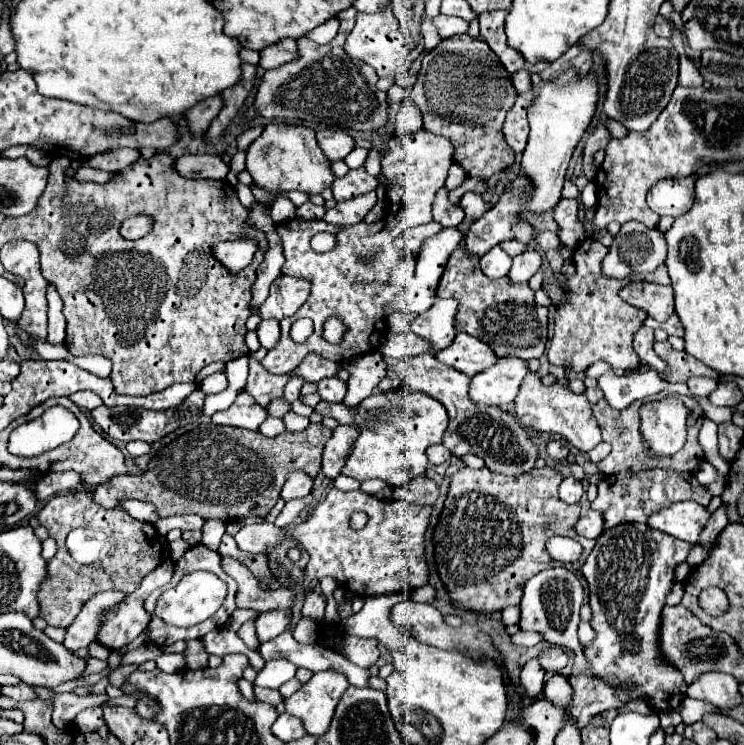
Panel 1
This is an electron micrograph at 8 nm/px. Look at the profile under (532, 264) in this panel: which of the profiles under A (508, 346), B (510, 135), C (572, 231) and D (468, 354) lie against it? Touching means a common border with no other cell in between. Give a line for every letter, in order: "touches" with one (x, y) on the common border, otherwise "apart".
A: touches (514, 281)
B: apart
C: apart
D: apart

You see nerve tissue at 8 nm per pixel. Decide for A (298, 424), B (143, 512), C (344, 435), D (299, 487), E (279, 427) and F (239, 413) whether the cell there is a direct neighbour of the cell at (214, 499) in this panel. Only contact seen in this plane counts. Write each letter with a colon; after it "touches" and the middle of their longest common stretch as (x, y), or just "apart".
A: touches (298, 431)
B: touches (140, 500)
C: touches (323, 449)
D: touches (291, 472)
E: touches (271, 437)
F: touches (232, 426)

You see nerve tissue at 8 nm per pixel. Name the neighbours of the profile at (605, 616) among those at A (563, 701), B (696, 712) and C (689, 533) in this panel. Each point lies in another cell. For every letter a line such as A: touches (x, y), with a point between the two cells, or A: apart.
A: apart
B: touches (682, 703)
C: touches (668, 534)

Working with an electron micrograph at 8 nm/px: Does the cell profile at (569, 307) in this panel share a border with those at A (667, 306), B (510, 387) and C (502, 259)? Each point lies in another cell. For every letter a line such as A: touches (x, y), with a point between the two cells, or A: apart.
A: touches (637, 281)
B: apart
C: apart

